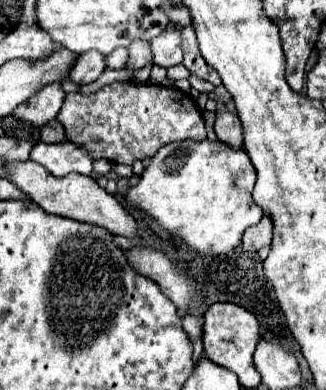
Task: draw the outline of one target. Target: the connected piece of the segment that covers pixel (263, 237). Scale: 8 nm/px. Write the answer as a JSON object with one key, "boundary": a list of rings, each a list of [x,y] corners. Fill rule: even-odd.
{"boundary":[[[265,214],[259,224],[255,224],[253,228],[247,228],[245,230],[245,236],[243,236],[243,244],[241,246],[247,252],[257,252],[263,246],[269,246],[271,244],[271,234],[273,234],[273,220],[271,220],[269,214]]]}

